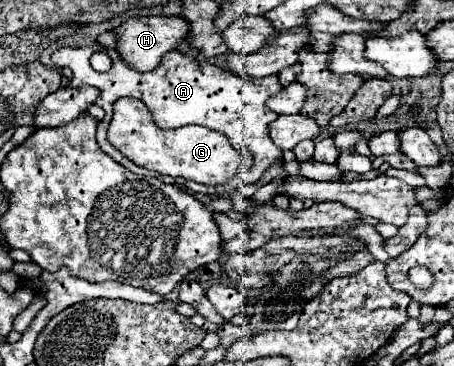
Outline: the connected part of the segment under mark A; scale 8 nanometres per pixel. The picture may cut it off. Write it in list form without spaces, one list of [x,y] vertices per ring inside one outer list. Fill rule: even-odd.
[[[99,43],[91,45],[91,47],[81,47],[81,49],[59,49],[53,53],[51,57],[53,65],[57,69],[61,67],[69,67],[73,71],[71,77],[71,87],[83,87],[83,85],[93,85],[101,89],[101,97],[97,99],[97,105],[105,109],[105,119],[99,123],[97,127],[97,143],[99,147],[111,155],[117,163],[121,163],[123,167],[131,169],[133,173],[139,175],[151,175],[149,169],[143,169],[135,163],[131,163],[127,157],[119,155],[119,149],[115,149],[109,141],[107,141],[107,127],[111,121],[111,105],[113,101],[117,101],[119,97],[139,97],[153,113],[153,121],[157,127],[163,129],[173,129],[173,127],[183,127],[183,125],[203,125],[209,127],[213,131],[225,133],[229,137],[229,141],[237,147],[237,149],[251,149],[255,163],[249,171],[249,183],[239,183],[237,191],[247,197],[252,197],[258,186],[255,183],[273,163],[281,161],[281,149],[277,145],[273,145],[271,137],[269,137],[269,123],[275,121],[279,115],[273,113],[271,109],[267,109],[265,101],[273,95],[277,95],[283,87],[277,81],[277,75],[271,77],[239,77],[239,73],[231,73],[221,69],[219,65],[213,65],[209,61],[193,61],[187,55],[179,53],[179,51],[169,51],[167,57],[163,57],[163,61],[159,63],[159,67],[155,71],[149,73],[139,73],[135,69],[131,69],[131,65],[127,65],[127,61],[123,61],[123,57],[119,57],[117,49],[103,49]],[[95,51],[105,51],[113,65],[107,73],[99,73],[89,65],[89,59]]]

